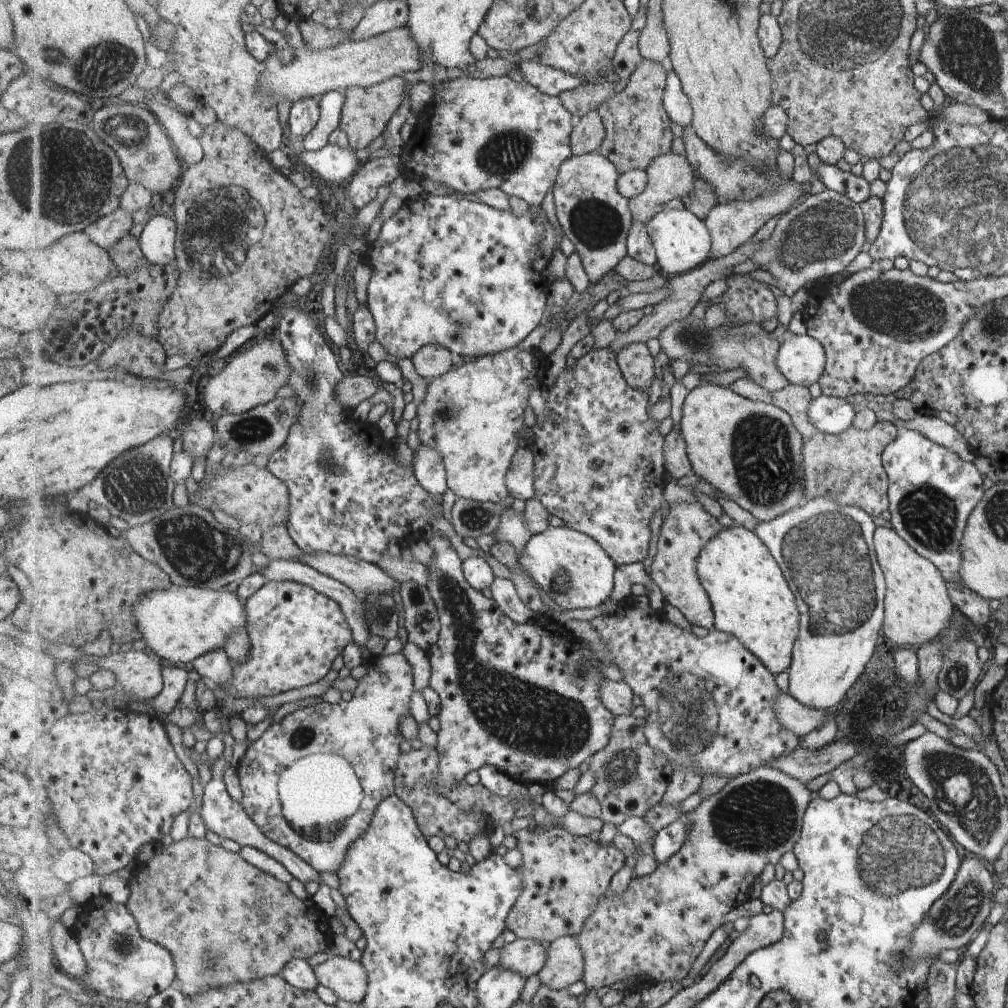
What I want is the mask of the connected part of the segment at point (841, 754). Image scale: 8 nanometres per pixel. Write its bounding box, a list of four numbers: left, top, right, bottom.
[770,740,859,784]

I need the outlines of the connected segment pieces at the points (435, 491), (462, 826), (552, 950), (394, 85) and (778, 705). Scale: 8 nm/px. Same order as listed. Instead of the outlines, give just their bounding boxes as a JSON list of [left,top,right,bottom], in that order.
[[412,443,450,496],[396,745,515,842],[538,936,585,988],[340,76,410,149],[775,692,829,739]]

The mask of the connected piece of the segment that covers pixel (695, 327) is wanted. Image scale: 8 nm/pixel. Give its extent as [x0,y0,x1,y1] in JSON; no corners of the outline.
[656,316,789,392]

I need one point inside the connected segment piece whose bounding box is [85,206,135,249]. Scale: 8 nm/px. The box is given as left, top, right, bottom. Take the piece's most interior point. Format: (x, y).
(106, 231)

